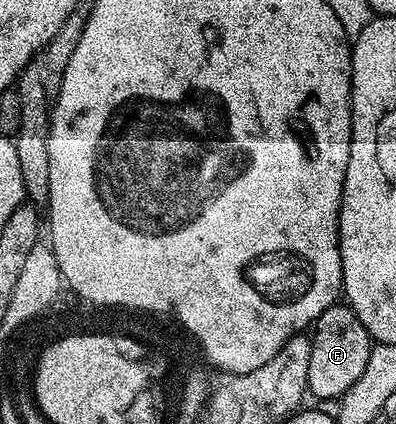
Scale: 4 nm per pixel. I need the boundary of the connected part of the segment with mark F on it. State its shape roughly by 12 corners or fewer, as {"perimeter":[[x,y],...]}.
{"perimeter":[[337,305],[310,331],[308,389],[339,400],[362,377],[374,341]]}

